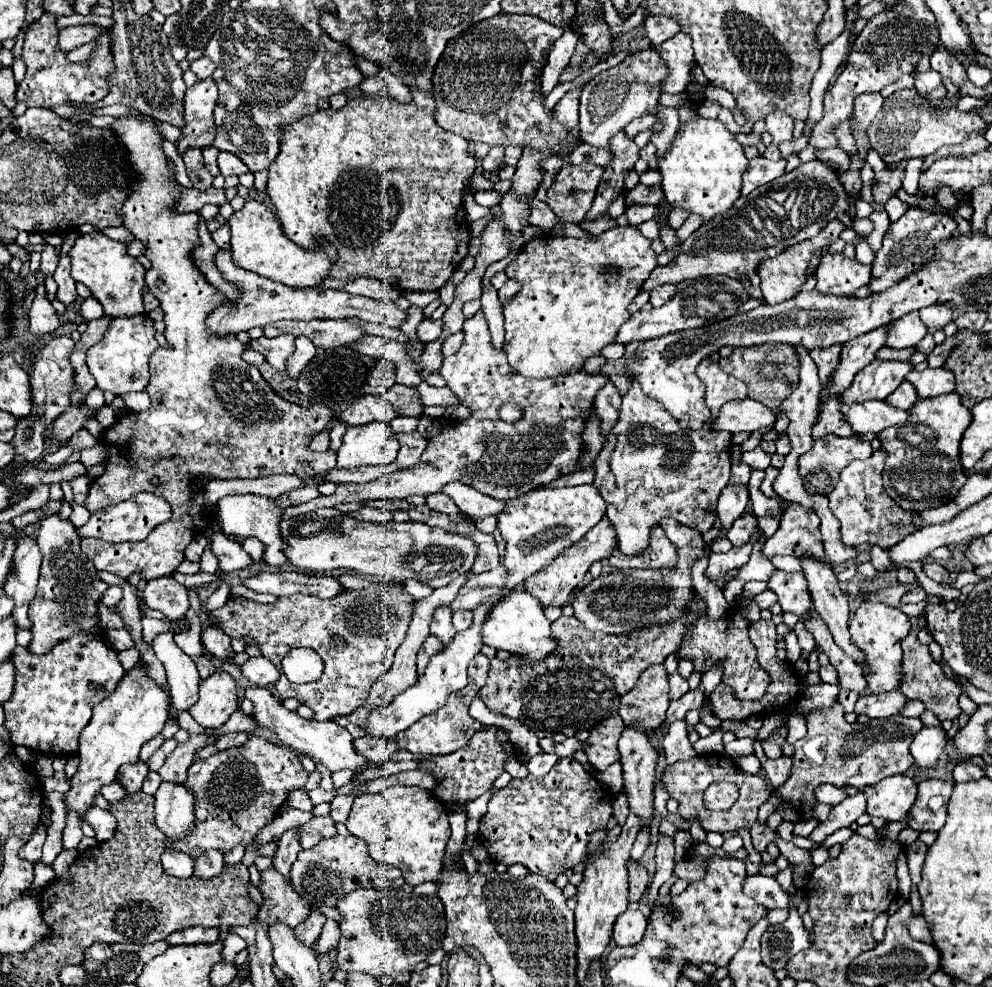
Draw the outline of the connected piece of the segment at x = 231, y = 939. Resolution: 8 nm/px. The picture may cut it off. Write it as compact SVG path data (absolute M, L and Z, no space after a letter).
M228 932L226 940L224 940L224 948L222 948L222 958L224 958L228 964L234 964L234 962L236 962L236 954L238 954L240 950L244 950L244 948L246 948L246 942L244 942L240 936Z

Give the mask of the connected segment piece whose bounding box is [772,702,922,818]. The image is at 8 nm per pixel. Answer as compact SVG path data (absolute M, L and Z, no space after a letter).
M838 702L830 710L814 710L808 714L808 734L794 744L790 776L780 788L774 788L772 794L780 796L780 800L802 818L812 818L814 806L818 804L814 792L820 784L854 786L862 790L882 778L904 774L914 764L908 748L920 728L920 718L904 718L900 714L870 720L868 724L848 724Z

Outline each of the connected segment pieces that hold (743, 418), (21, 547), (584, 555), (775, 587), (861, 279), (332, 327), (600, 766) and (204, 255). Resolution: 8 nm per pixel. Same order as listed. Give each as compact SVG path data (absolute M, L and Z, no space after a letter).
M744 398L744 400L732 400L724 404L718 418L714 420L714 430L726 430L730 434L736 432L756 432L766 426L774 426L776 414L760 404L758 400Z
M20 536L16 540L12 572L4 580L4 592L14 600L12 620L16 620L16 630L30 630L32 622L28 620L28 604L36 594L36 582L40 574L42 554L32 536Z
M604 518L596 524L596 528L592 528L592 532L588 532L588 536L584 536L584 540L578 540L576 544L572 544L572 548L566 548L560 556L556 556L556 560L552 564L548 564L548 568L542 568L536 576L530 576L524 582L524 590L528 594L532 594L536 600L540 600L540 604L544 604L544 606L546 604L564 606L568 602L568 596L572 594L572 590L582 582L582 578L588 572L588 568L592 566L592 562L608 558L614 546L616 546L616 532L614 532L610 520Z
M774 570L768 588L776 592L784 612L792 612L800 620L810 618L812 600L808 596L808 582L804 580L802 574L786 574L782 570Z
M824 254L816 270L816 290L822 294L854 296L854 292L870 282L870 266L848 260L842 254Z
M280 320L266 324L264 336L274 338L280 334L294 334L310 338L318 348L340 348L360 340L366 332L348 324L346 320Z
M610 716L590 730L590 738L584 742L584 752L588 754L588 760L594 770L604 772L610 764L620 760L620 752L616 744L620 740L622 730L624 724L620 716Z
M200 216L200 222L198 222L198 244L196 244L196 248L192 248L192 262L204 274L208 284L212 284L226 298L236 300L238 298L238 290L224 280L224 276L218 272L218 268L214 264L214 254L216 252L218 252L218 246L216 246L216 242L212 240L212 236L206 230L206 220Z

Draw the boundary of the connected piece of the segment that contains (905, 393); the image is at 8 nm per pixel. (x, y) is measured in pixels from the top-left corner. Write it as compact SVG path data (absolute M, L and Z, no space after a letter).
M904 380L904 382L886 398L888 404L892 404L892 406L896 406L896 408L904 408L904 410L912 408L912 404L916 404L916 400L918 400L918 392L916 392L916 388L912 388L912 384L908 384L908 380Z

